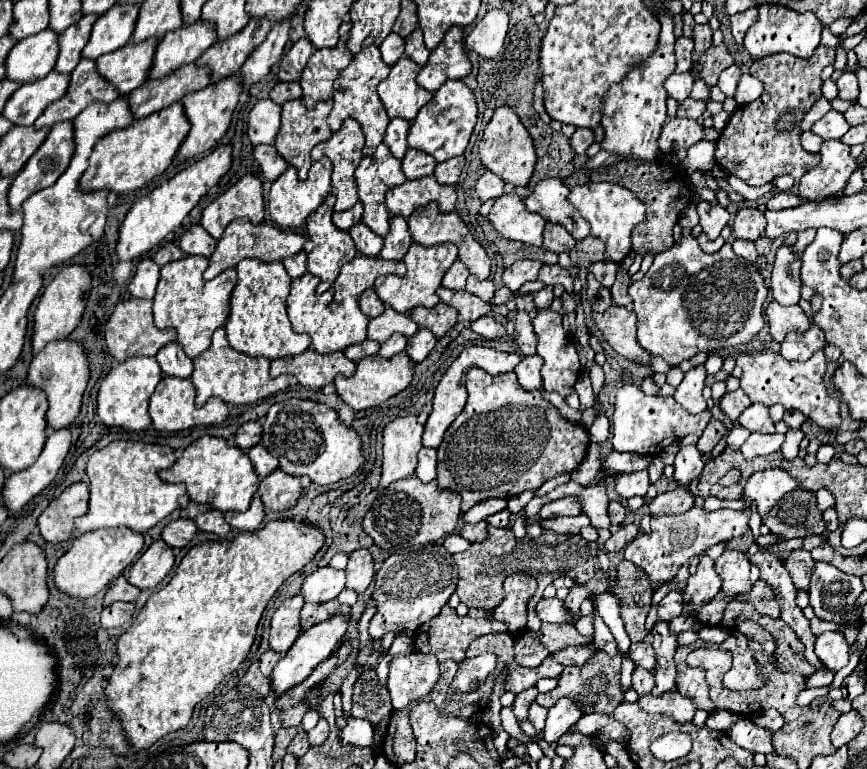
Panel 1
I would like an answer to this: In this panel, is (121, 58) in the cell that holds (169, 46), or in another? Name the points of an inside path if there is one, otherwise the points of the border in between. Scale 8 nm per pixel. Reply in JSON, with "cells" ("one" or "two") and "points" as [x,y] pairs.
{"cells":"two","points":[[149,80],[149,70],[152,68],[153,58],[157,46],[159,45],[159,40]]}

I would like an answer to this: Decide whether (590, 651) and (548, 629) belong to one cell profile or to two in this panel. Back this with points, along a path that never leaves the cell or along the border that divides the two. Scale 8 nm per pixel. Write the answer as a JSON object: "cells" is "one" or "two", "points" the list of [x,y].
{"cells":"two","points":[[552,654],[560,652],[562,649],[565,649],[566,647],[586,646],[587,644],[593,644]]}

